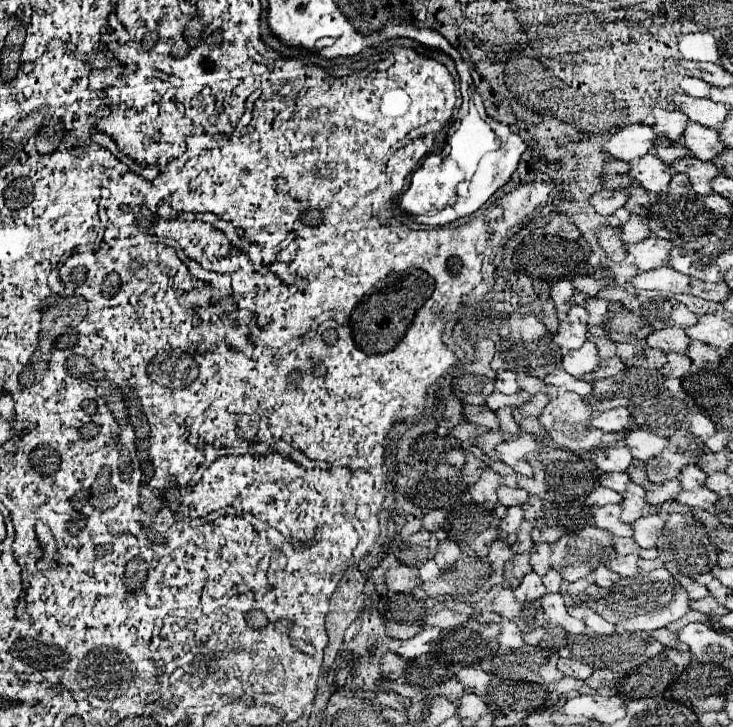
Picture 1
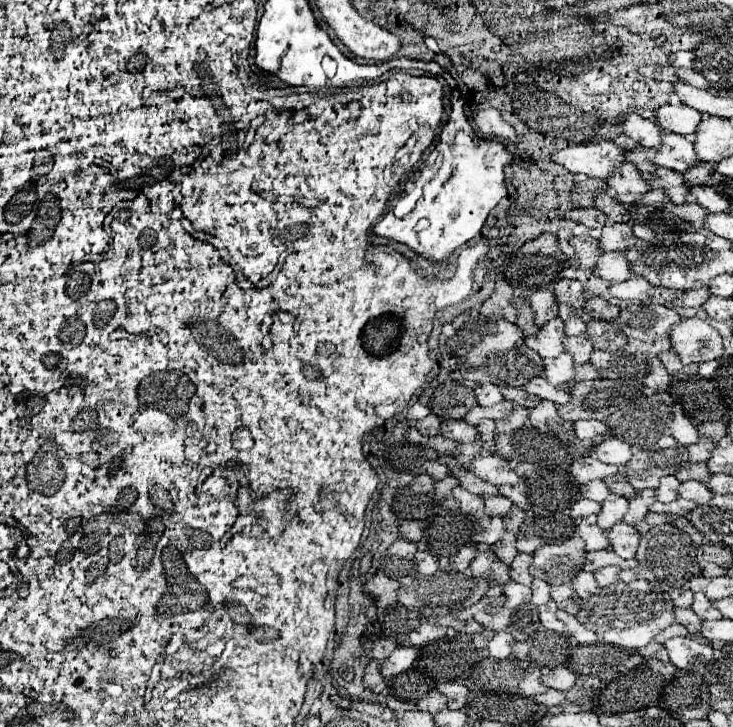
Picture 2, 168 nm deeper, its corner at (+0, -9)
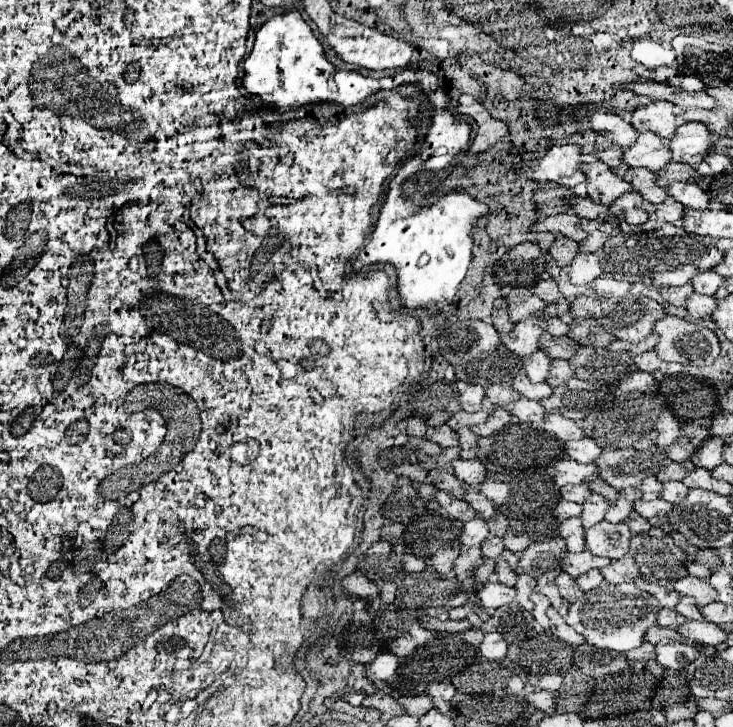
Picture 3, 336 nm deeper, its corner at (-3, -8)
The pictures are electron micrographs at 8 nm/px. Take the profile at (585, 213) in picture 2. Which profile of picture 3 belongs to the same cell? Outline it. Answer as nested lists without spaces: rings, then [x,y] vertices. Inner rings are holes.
[[[557,214],[557,216],[539,218],[529,230],[531,232],[563,234],[575,242],[581,242],[585,238],[585,232],[579,228],[579,216],[575,216],[575,214]]]

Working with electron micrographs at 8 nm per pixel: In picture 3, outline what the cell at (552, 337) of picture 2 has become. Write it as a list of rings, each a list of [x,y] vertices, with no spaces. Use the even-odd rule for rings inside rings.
[[[527,318],[527,320],[521,320],[513,326],[511,332],[507,334],[501,334],[501,344],[511,350],[513,354],[519,354],[519,356],[529,356],[529,352],[535,352],[539,350],[537,346],[537,340],[539,336],[543,334],[545,330],[545,320],[541,318]]]

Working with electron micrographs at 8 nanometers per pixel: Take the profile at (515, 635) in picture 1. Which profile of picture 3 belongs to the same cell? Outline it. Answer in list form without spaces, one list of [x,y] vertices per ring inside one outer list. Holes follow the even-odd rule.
[[[491,632],[491,634],[485,634],[479,650],[487,660],[501,660],[507,654],[507,644],[499,632]]]

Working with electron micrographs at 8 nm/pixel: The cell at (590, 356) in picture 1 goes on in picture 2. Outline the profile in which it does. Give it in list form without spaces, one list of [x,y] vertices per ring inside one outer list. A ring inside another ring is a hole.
[[[562,353],[562,357],[556,357],[546,363],[546,379],[552,385],[564,385],[574,379],[574,357],[570,353]]]

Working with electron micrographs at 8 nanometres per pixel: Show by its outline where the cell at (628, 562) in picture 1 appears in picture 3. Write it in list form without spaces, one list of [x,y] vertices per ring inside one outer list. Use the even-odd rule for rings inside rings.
[[[589,570],[589,572],[585,572],[585,574],[581,574],[581,576],[575,578],[575,586],[579,590],[583,590],[583,592],[597,588],[601,582],[603,582],[603,576],[601,576],[599,570]]]

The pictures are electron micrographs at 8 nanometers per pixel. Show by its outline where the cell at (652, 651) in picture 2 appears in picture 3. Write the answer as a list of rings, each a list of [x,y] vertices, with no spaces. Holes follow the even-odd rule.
[[[643,642],[639,648],[627,652],[627,660],[655,660],[653,652],[655,652],[655,646],[649,642]]]

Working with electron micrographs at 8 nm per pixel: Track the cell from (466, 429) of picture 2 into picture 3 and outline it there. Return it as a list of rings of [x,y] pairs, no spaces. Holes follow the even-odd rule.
[[[447,424],[429,430],[425,438],[431,440],[431,442],[435,442],[435,444],[439,444],[439,446],[443,446],[443,448],[445,448],[445,446],[457,446],[457,444],[459,444],[457,434],[455,434]]]

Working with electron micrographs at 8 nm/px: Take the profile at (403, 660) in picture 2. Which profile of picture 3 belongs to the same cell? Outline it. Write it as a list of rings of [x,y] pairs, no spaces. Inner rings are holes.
[[[381,652],[369,666],[365,666],[365,676],[375,682],[375,680],[389,680],[397,674],[399,668],[399,658],[395,658],[389,652]]]

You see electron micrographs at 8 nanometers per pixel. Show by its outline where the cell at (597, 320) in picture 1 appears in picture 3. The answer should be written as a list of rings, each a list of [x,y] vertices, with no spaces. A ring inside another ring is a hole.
[[[549,316],[549,318],[545,318],[547,320],[547,328],[545,328],[545,332],[547,334],[551,334],[551,336],[561,336],[561,334],[567,334],[567,330],[569,330],[569,326],[567,324],[563,324],[557,316]]]

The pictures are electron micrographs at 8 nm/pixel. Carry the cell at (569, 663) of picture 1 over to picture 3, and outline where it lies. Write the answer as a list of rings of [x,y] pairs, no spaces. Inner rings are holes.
[[[539,674],[539,676],[529,676],[529,682],[539,690],[557,692],[563,684],[563,678],[559,674]]]

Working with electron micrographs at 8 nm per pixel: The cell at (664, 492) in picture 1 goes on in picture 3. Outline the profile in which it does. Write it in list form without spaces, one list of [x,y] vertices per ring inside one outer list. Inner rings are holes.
[[[631,488],[631,490],[623,490],[617,498],[617,502],[613,506],[609,506],[607,514],[605,514],[605,520],[607,522],[623,522],[631,512],[633,512],[633,502],[641,498],[641,492],[637,488]]]

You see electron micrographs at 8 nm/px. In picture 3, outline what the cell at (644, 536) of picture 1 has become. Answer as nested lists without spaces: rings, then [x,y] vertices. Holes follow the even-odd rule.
[[[601,522],[585,530],[585,548],[593,556],[605,556],[609,560],[619,560],[629,550],[631,532],[625,524]]]

